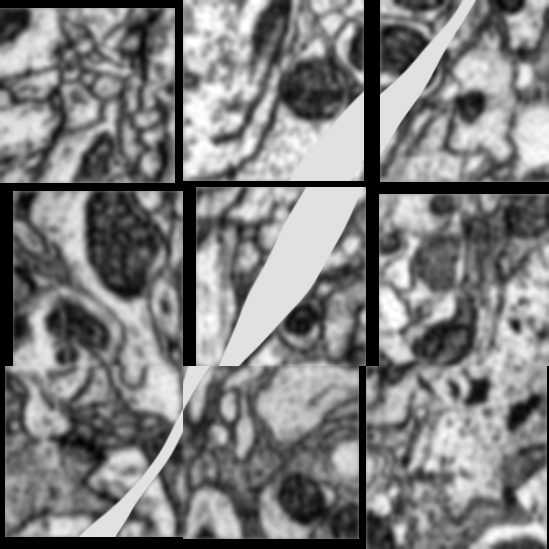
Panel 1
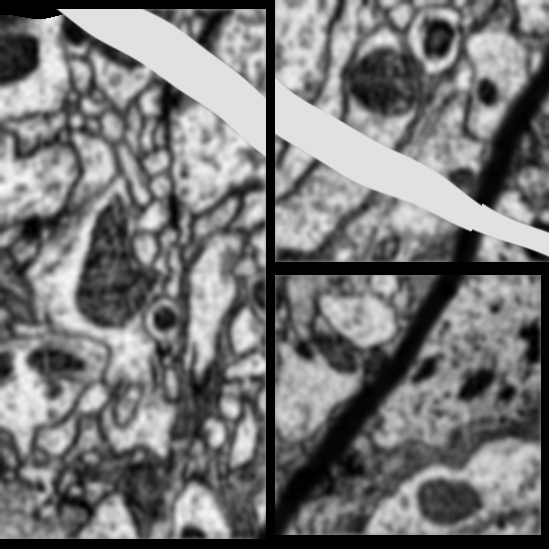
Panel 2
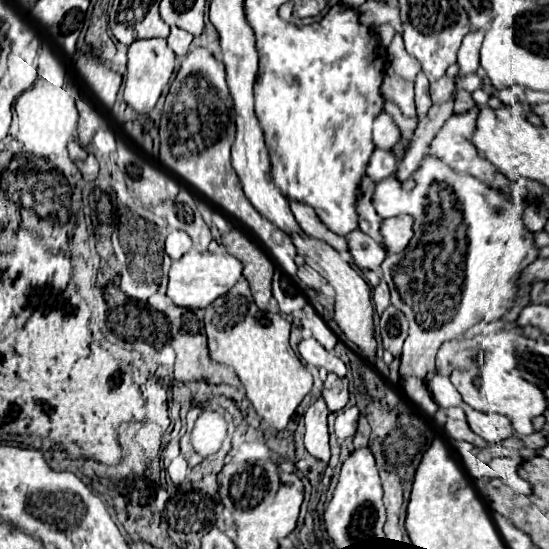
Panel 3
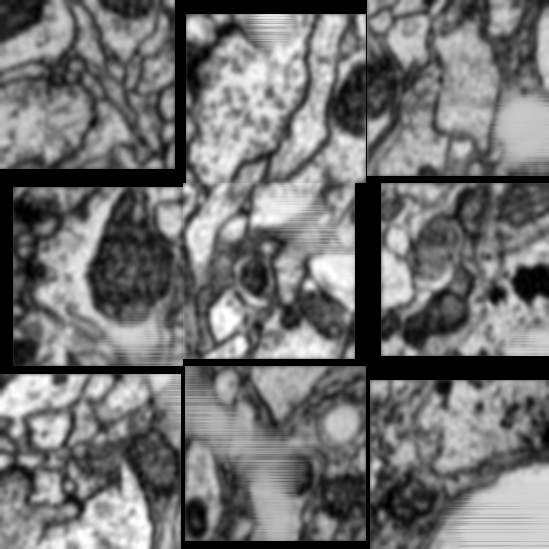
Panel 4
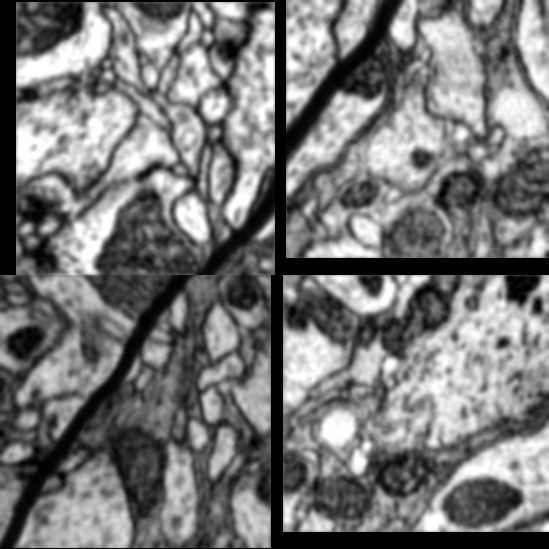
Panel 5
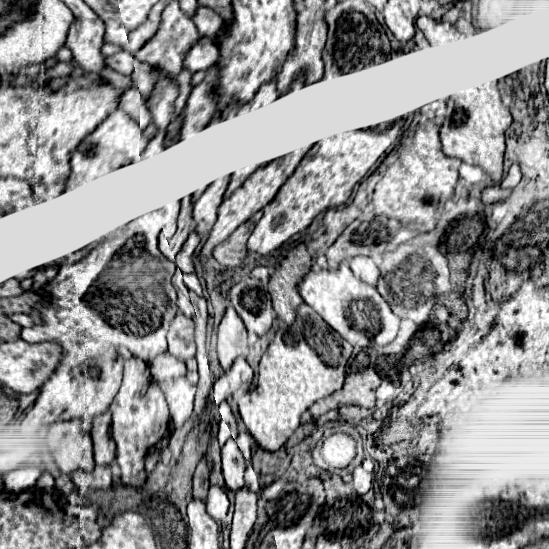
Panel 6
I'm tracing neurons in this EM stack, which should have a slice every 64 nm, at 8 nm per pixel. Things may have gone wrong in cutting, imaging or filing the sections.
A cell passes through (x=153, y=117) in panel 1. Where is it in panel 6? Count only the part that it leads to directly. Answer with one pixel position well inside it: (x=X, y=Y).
(x=204, y=55)

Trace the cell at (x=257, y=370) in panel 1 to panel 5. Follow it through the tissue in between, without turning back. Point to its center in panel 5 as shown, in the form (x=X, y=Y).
(x=232, y=367)

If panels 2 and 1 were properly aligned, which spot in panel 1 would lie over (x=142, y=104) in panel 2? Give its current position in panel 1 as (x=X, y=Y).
(x=118, y=41)

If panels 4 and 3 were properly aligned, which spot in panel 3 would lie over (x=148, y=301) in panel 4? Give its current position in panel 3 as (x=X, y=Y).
(x=415, y=310)

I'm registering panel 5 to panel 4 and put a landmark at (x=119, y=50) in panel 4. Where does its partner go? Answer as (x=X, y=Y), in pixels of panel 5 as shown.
(x=154, y=56)

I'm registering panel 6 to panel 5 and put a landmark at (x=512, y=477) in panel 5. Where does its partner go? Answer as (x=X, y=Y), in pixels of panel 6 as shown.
(x=515, y=493)

